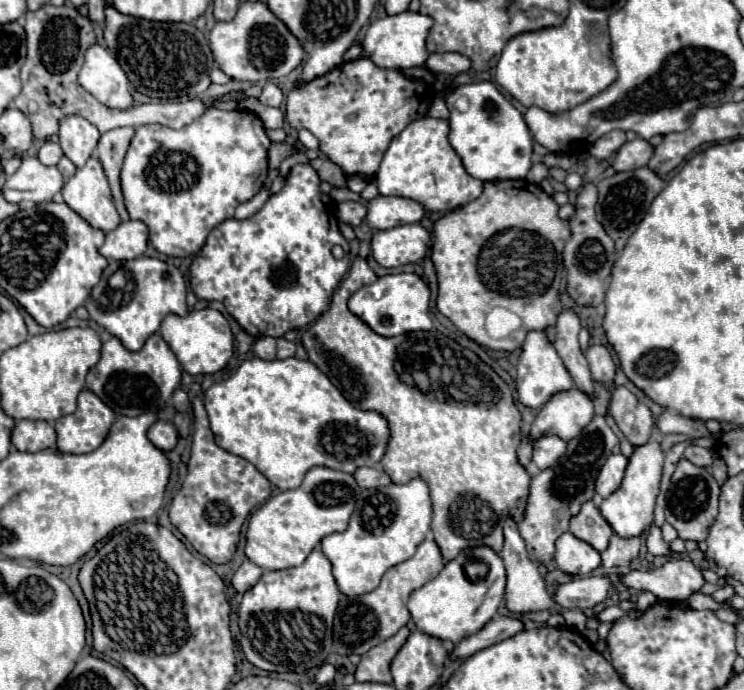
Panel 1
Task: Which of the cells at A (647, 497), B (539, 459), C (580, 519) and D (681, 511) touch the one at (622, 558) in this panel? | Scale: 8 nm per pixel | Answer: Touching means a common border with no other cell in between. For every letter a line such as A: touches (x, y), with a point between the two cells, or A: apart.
A: touches (627, 537)
B: apart
C: touches (608, 542)
D: apart

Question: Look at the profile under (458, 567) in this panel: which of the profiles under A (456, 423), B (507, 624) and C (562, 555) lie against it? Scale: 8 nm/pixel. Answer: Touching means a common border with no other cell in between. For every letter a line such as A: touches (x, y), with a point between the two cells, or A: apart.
A: touches (472, 547)
B: touches (475, 632)
C: apart

